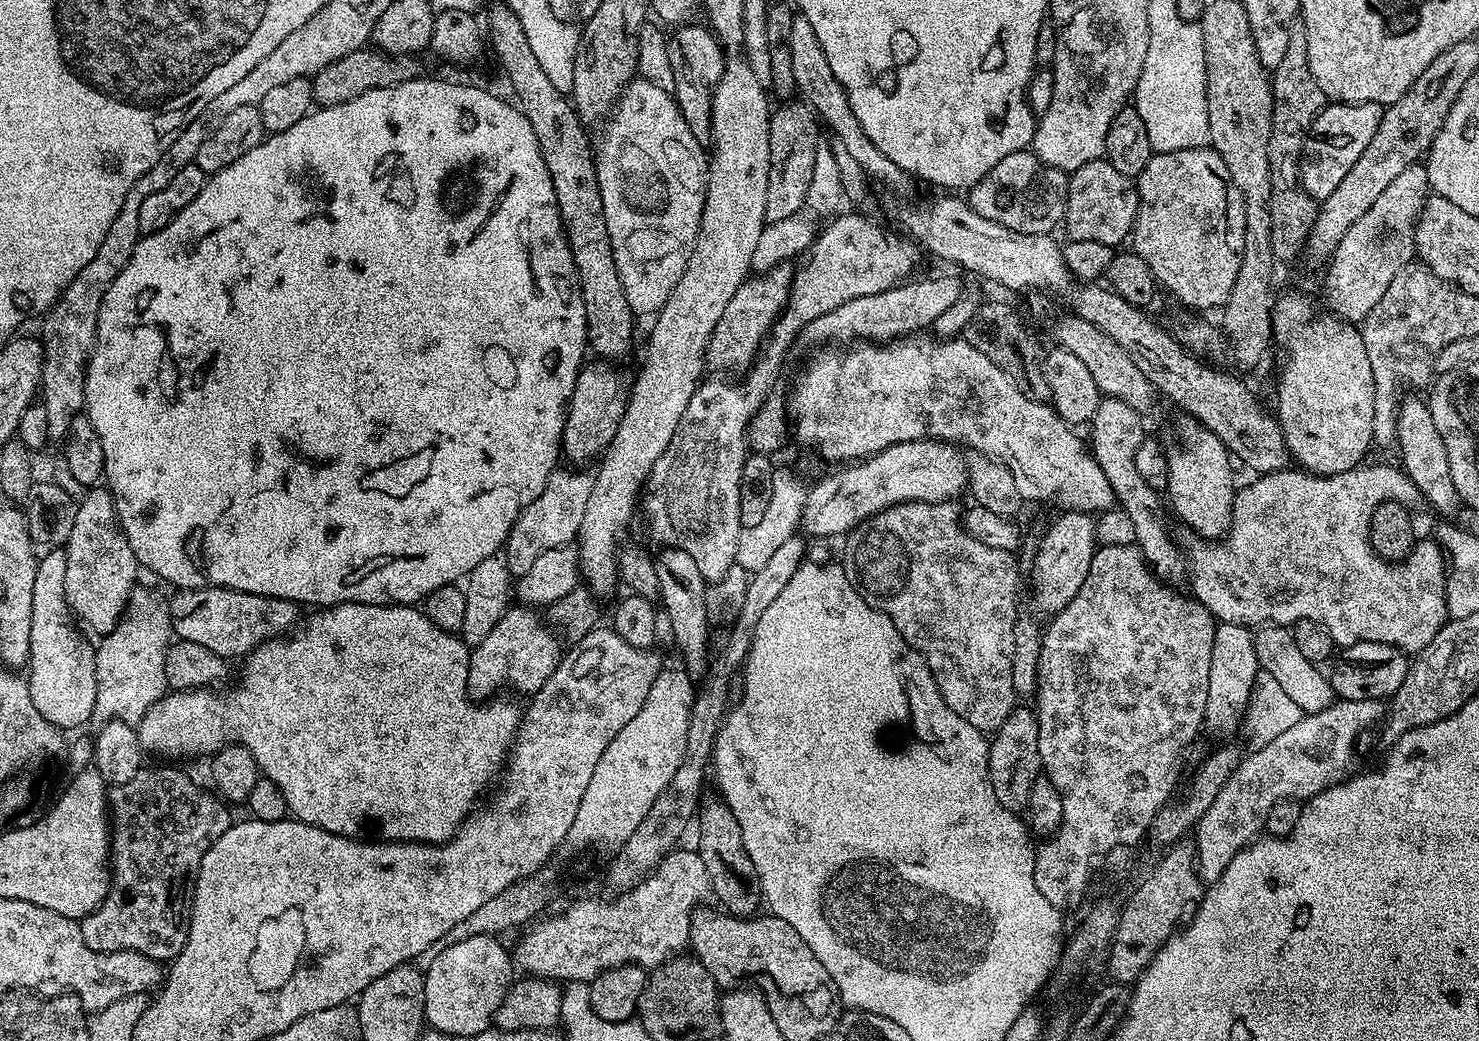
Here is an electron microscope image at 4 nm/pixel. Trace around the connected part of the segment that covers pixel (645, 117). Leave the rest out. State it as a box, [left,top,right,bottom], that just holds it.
[594,78,708,314]

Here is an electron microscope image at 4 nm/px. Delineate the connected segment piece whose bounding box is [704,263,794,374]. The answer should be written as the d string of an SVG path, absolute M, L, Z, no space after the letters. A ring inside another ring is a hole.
M791 263L779 264L777 268L771 268L769 272L761 272L744 281L742 286L730 298L726 310L722 310L722 318L718 318L718 326L714 326L714 334L710 334L710 342L704 351L704 362L709 369L717 368L720 374L736 374L741 370L747 370L756 363L758 353L763 349L768 333L771 332L773 324L788 305L788 295L792 289L792 277L794 268Z

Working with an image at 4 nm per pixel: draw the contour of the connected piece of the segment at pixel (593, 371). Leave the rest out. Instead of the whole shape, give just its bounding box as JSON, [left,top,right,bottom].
[562,362,629,460]

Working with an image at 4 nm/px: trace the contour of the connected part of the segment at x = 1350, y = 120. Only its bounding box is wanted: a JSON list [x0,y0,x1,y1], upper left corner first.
[1300,102,1384,202]

